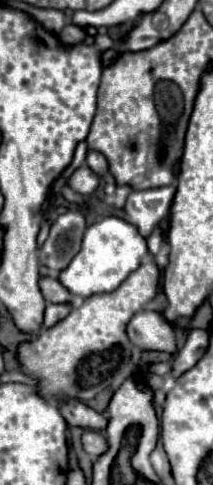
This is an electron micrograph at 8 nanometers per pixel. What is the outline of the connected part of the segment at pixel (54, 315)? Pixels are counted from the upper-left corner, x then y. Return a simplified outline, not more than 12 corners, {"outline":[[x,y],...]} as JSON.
{"outline":[[47,303],[45,327],[53,327],[71,311],[69,303]]}

